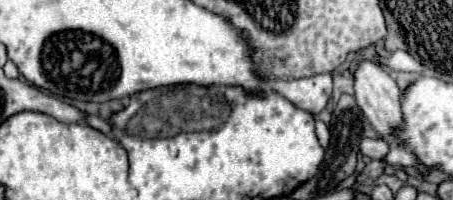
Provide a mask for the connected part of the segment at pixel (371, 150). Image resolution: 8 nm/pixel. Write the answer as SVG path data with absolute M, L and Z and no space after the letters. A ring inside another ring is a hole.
M363 138L359 144L359 150L363 156L369 156L373 160L381 160L383 156L387 156L389 146L383 140L371 140L371 138Z

